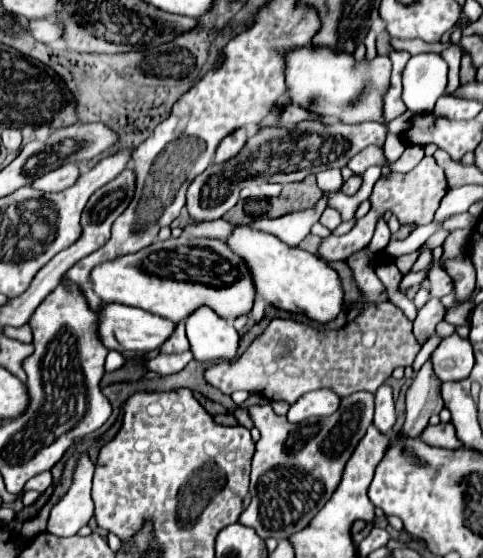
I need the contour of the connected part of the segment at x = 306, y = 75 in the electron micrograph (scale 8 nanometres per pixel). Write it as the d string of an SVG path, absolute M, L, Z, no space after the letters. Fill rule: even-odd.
M304 46L304 48L296 48L296 50L288 52L286 86L288 86L288 90L290 90L292 102L294 102L294 104L302 104L302 106L310 108L312 112L318 112L318 114L320 114L320 116L324 116L324 118L328 118L328 116L338 118L338 120L340 120L340 122L344 122L344 124L360 124L360 122L366 122L366 120L378 120L378 122L386 124L386 122L384 122L384 118L382 118L382 94L384 94L384 90L388 88L388 76L390 76L390 58L388 58L388 56L376 56L370 64L366 64L366 60L364 60L362 64L358 64L358 66L356 66L356 64L354 64L354 56L346 56L344 52L334 52L334 50L328 50L328 48L318 48L318 50L312 50L310 46Z

